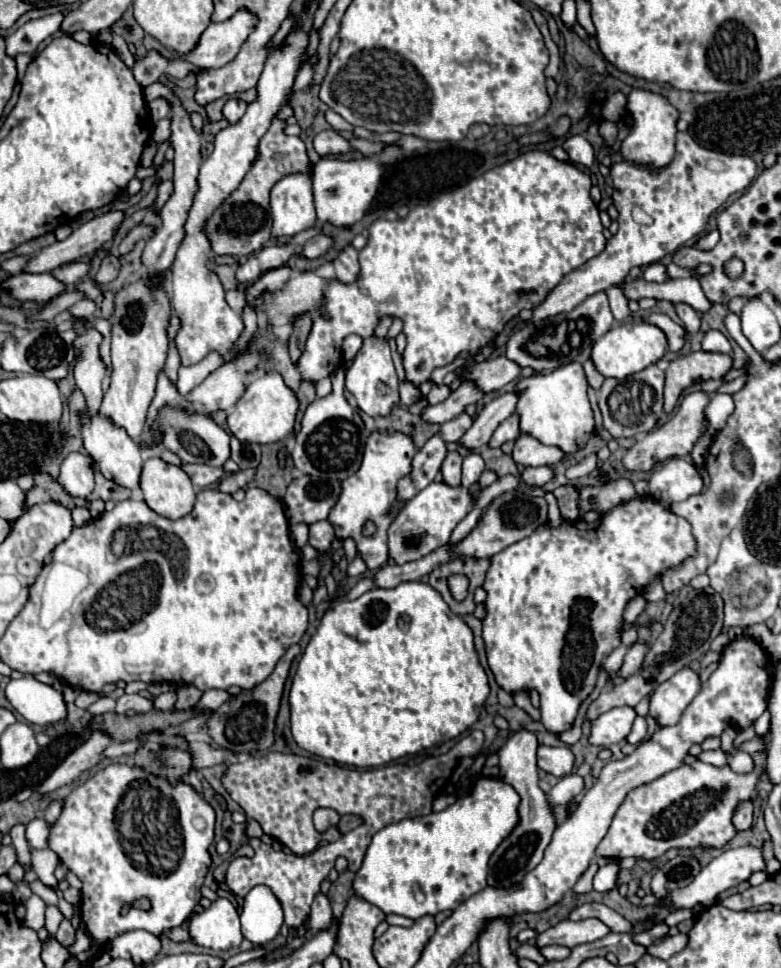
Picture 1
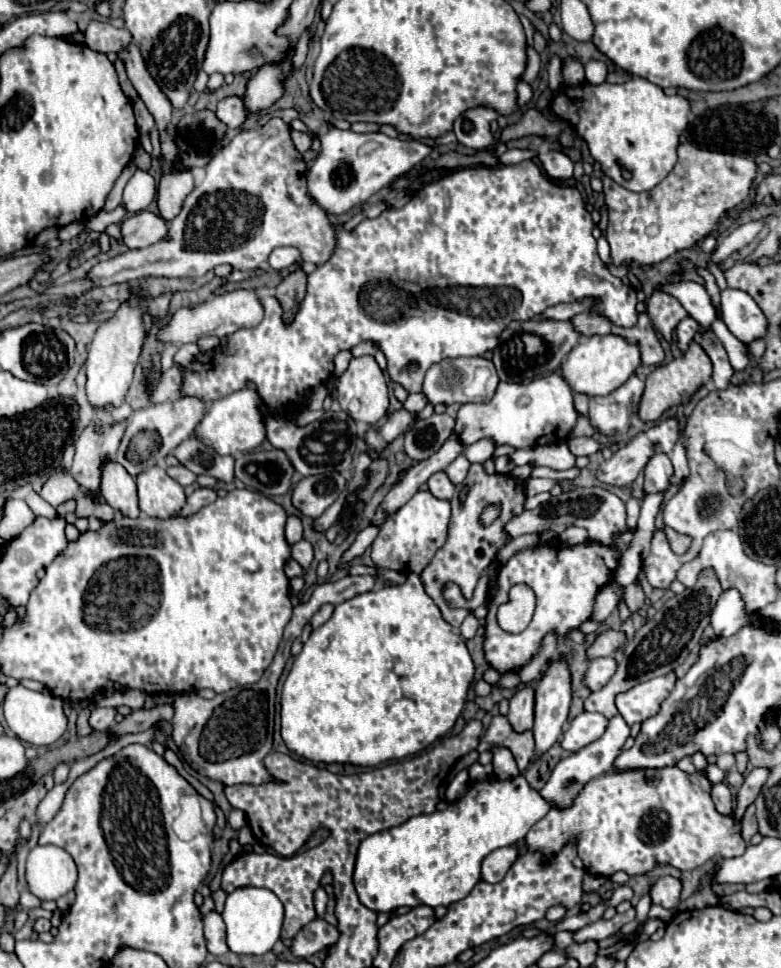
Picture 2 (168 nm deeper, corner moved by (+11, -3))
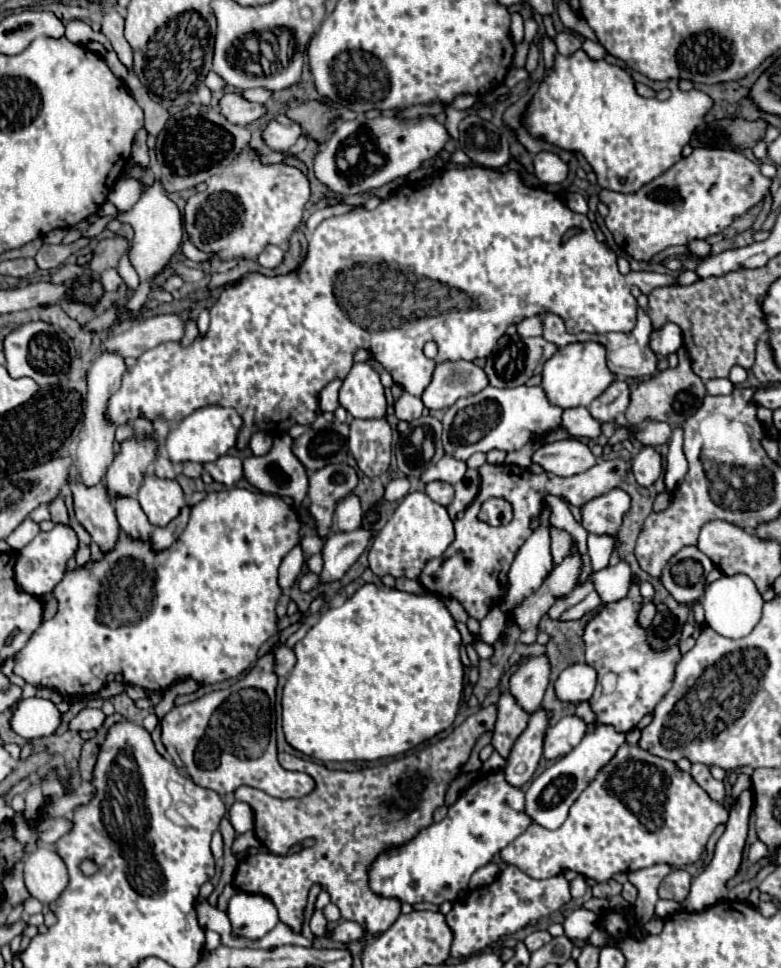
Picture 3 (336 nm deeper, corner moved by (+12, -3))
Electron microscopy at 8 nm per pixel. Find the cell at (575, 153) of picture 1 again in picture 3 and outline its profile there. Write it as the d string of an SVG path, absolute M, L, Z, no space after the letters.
M552 152L534 154L534 174L544 184L560 184L568 174L568 166Z

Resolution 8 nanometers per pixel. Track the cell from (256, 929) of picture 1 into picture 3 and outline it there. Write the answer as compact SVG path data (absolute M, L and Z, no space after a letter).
M236 892L230 898L226 914L232 922L234 938L260 940L278 924L276 906L262 894Z

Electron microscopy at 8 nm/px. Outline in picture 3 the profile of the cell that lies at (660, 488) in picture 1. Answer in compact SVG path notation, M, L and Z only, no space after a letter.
M644 446L640 454L634 458L634 476L638 484L650 486L660 478L660 474L662 474L662 456L652 446Z

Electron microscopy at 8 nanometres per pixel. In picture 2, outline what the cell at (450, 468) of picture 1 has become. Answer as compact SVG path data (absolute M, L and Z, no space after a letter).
M435 472L435 474L427 480L427 486L429 486L429 492L431 492L435 498L441 498L441 500L451 500L451 498L453 498L455 486L451 484L451 480L447 478L445 472Z

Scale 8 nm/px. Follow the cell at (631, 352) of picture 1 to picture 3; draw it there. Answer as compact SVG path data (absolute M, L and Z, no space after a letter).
M574 342L564 348L558 348L558 352L544 364L542 370L542 388L546 390L546 396L550 398L550 402L562 408L588 406L614 380L616 374L610 372L606 364L606 348L598 342Z

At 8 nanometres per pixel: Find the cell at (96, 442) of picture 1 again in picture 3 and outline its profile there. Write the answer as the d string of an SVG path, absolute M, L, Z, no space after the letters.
M118 496L114 502L116 518L126 534L132 538L150 538L150 522L136 498Z

